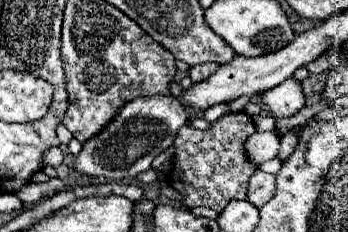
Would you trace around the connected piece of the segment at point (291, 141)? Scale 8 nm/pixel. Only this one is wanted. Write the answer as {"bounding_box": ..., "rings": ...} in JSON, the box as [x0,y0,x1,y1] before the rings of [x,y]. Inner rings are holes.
{"bounding_box":[279,130,299,158],"rings":[[[287,130],[281,134],[281,148],[279,148],[279,158],[287,158],[291,156],[291,152],[297,148],[299,144],[299,134],[295,134],[295,130]]]}

